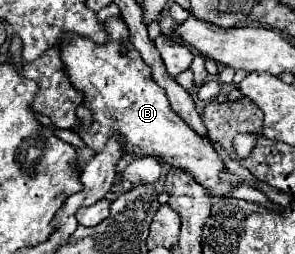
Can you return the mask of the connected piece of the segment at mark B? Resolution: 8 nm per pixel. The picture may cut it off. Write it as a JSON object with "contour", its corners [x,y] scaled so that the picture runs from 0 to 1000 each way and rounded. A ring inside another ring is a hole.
{"contour":[[[390,63],[369,71],[356,87],[356,118],[369,134],[363,173],[322,173],[315,157],[288,150],[288,142],[261,142],[261,134],[234,134],[241,157],[214,157],[207,181],[207,228],[220,252],[220,283],[241,315],[241,331],[275,354],[288,370],[288,417],[315,433],[315,488],[302,504],[268,504],[254,496],[254,520],[275,535],[275,551],[315,591],[315,598],[342,598],[363,567],[363,551],[383,528],[410,535],[417,559],[417,591],[431,606],[458,606],[458,614],[532,614],[553,638],[580,646],[586,661],[627,669],[634,685],[654,685],[654,701],[668,701],[668,717],[681,717],[702,748],[708,772],[776,772],[783,748],[797,748],[810,724],[803,717],[776,717],[749,701],[749,677],[769,669],[763,638],[749,630],[749,614],[736,606],[722,559],[695,535],[675,535],[634,480],[620,480],[573,417],[573,394],[559,378],[559,362],[532,339],[532,323],[519,323],[512,307],[512,276],[505,260],[492,260],[492,244],[478,236],[478,220],[464,213],[464,197],[444,181],[437,165],[437,118],[417,71]],[[410,181],[437,181],[437,213],[417,220],[410,213]]]}

